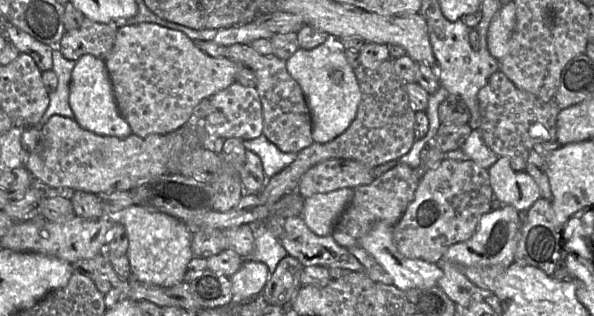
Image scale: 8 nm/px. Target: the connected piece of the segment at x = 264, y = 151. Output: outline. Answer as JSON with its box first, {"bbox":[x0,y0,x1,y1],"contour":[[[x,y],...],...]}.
{"bbox":[243,133,298,179],"contour":[[[264,133],[255,139],[243,141],[243,144],[246,151],[252,151],[259,156],[268,179],[288,167],[298,154],[281,151],[275,144],[269,141]]]}

